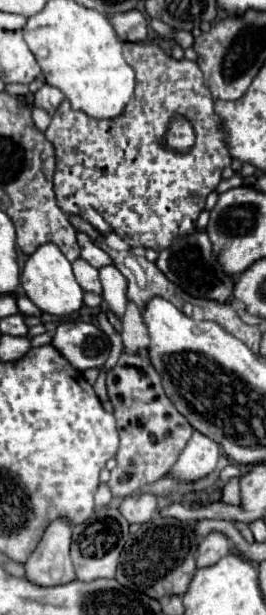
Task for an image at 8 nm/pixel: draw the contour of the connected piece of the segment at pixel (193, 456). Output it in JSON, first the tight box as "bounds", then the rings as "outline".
{"bounds":[169,431,219,481],"outline":[[[193,431],[187,447],[183,449],[181,457],[169,471],[169,475],[177,481],[197,481],[207,477],[219,459],[219,443],[213,443],[207,435]]]}

